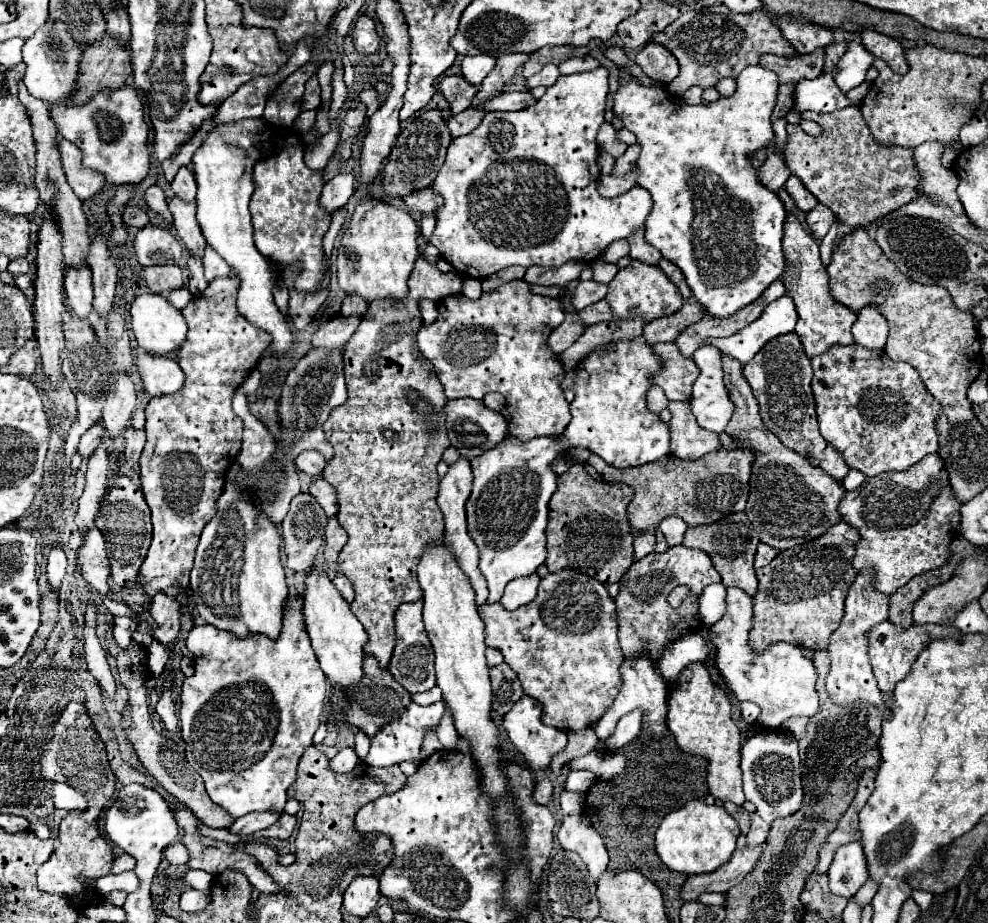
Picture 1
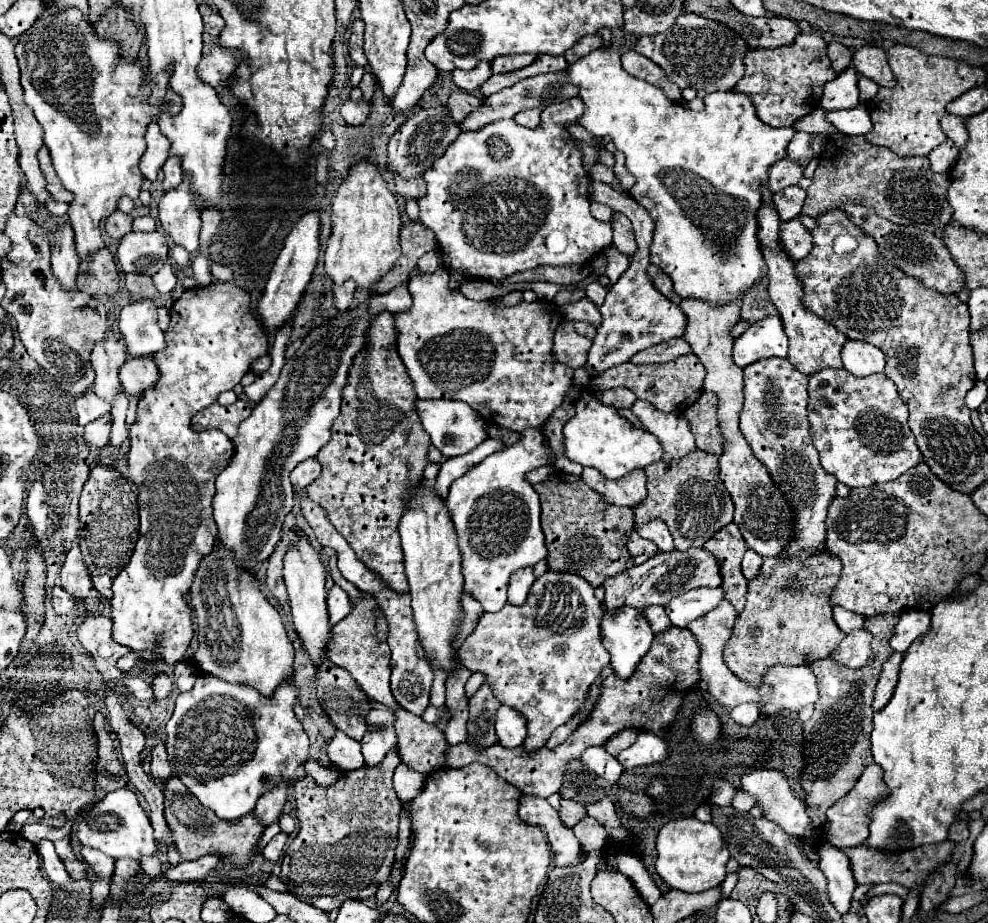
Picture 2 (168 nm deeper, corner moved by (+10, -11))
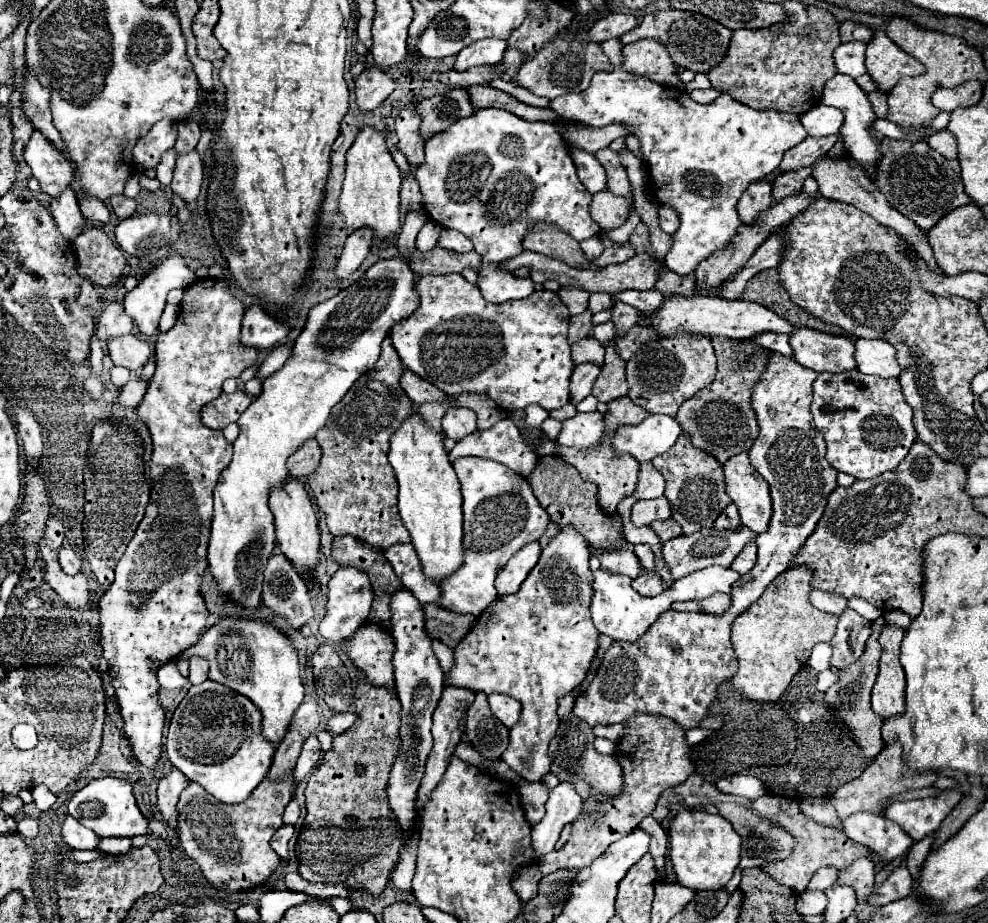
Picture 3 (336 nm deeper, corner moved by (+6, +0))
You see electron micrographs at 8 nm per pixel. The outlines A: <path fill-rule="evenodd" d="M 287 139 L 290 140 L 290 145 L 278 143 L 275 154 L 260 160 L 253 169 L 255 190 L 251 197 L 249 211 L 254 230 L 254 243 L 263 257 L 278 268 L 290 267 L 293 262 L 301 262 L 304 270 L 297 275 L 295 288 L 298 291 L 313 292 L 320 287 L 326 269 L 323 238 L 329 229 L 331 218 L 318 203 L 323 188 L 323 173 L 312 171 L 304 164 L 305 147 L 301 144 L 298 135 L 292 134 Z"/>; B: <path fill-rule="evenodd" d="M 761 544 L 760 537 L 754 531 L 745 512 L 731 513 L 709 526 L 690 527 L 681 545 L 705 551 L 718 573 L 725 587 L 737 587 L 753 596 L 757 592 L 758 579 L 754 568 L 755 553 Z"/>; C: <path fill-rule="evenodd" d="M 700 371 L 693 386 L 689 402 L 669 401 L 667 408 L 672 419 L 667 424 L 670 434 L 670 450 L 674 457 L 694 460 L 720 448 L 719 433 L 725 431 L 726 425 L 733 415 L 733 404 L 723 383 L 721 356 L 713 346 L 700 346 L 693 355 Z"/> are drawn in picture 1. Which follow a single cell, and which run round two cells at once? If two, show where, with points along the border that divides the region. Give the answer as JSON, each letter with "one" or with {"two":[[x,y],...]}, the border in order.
{"A":"one","B":"one","C":{"two":[[689,401],[690,410],[695,420],[707,430],[712,430],[717,434]]}}

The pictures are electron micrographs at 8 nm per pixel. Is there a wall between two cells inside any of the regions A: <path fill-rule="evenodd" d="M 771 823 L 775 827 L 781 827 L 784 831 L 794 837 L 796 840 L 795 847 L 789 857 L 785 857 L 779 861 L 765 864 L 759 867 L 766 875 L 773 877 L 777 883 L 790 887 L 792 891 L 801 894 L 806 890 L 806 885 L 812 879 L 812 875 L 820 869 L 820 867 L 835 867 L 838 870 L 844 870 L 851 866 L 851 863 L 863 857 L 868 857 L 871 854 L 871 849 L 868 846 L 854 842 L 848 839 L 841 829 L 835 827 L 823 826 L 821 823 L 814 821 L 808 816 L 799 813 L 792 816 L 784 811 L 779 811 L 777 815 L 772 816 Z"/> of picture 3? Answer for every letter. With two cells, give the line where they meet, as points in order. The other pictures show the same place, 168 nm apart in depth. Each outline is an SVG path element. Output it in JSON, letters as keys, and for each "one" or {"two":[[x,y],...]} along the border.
{"A":"one"}

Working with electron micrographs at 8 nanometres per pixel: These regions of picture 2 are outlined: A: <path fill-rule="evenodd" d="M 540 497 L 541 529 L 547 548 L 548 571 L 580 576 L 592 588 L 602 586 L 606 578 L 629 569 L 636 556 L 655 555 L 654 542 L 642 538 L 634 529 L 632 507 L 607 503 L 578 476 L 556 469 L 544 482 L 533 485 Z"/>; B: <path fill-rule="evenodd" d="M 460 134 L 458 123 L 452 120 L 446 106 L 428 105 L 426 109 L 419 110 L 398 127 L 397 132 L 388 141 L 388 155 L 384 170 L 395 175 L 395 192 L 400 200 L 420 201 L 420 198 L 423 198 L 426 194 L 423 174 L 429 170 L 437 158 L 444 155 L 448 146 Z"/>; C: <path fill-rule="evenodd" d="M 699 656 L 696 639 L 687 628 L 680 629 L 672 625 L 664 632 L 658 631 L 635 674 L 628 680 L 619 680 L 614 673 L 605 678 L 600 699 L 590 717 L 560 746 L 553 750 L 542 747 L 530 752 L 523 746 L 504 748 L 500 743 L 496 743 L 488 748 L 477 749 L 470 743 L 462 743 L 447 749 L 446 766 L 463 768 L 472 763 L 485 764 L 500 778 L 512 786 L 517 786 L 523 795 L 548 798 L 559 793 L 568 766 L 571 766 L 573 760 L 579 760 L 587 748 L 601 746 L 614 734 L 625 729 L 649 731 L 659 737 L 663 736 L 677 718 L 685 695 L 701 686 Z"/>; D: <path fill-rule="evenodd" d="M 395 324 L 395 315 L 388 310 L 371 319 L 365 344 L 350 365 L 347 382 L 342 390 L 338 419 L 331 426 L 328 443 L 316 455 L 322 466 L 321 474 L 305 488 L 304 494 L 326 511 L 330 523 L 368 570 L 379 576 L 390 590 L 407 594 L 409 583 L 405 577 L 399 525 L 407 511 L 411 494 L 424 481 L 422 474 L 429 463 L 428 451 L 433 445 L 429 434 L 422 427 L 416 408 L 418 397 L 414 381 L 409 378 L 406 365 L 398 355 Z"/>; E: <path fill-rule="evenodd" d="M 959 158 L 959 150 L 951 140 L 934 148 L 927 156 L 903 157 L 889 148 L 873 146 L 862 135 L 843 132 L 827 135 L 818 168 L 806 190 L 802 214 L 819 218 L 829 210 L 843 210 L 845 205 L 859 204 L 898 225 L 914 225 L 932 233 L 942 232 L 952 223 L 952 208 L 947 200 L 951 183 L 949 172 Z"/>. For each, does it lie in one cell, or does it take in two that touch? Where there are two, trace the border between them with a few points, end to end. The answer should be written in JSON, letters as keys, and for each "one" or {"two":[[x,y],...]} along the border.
{"A":{"two":[[635,530],[628,535],[626,543],[627,551],[632,559]]},"B":{"two":[[395,175],[398,174],[405,178],[422,177]]},"C":"one","D":"one","E":{"two":[[927,156],[929,167],[933,171],[948,173]]}}

